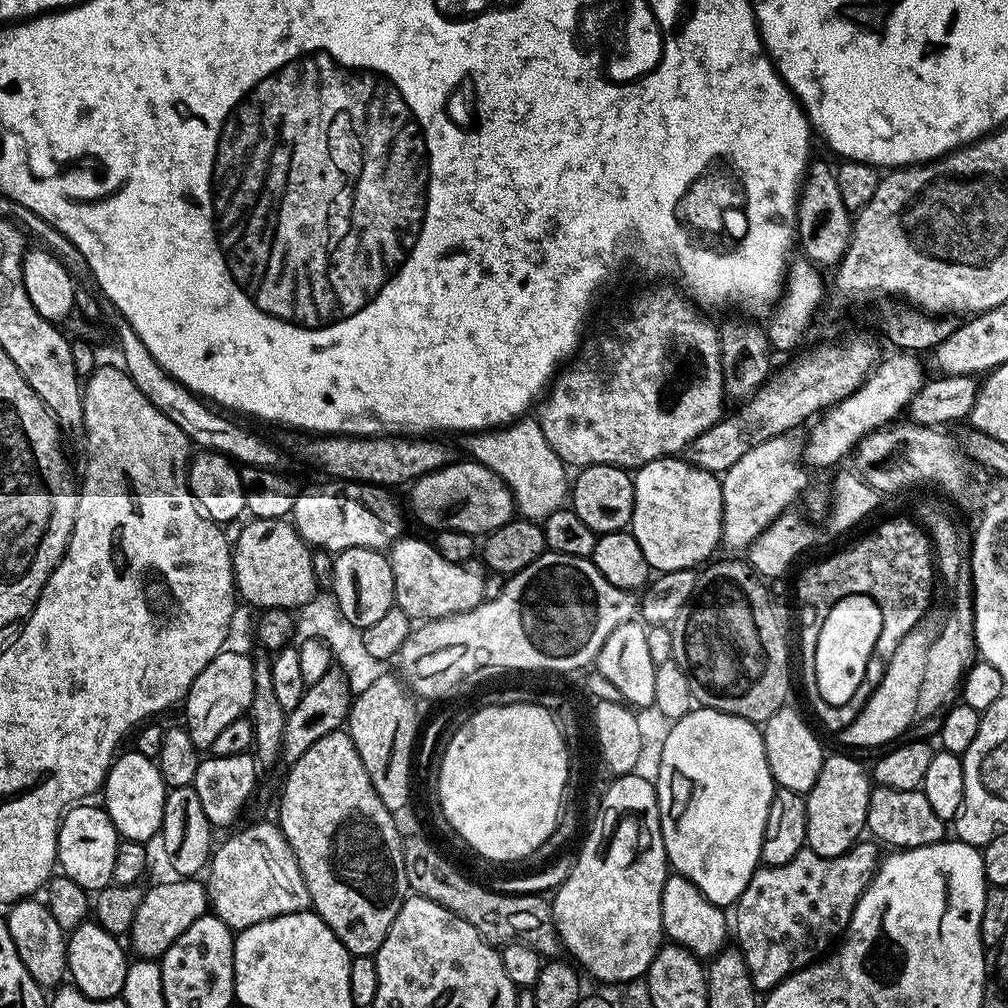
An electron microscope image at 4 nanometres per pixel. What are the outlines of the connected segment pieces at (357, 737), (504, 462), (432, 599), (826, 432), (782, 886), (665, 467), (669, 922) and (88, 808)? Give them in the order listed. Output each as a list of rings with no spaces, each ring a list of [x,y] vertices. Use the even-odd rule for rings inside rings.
[[[385,674],[354,696],[346,721],[346,731],[358,750],[358,758],[362,758],[370,782],[378,792],[378,798],[382,798],[382,806],[391,812],[408,806],[412,800],[418,724],[416,728],[416,708],[411,699],[409,689],[399,675]]]
[[[521,417],[501,429],[469,433],[467,455],[500,477],[512,494],[515,511],[523,519],[540,522],[563,507],[570,492],[570,478],[564,461],[546,442],[539,421],[530,417]]]
[[[401,535],[386,552],[392,571],[395,607],[401,608],[413,622],[423,622],[466,614],[466,610],[474,610],[484,603],[486,568],[479,559],[446,562],[431,539],[419,540],[416,536],[408,535]]]
[[[896,350],[893,353],[893,356],[885,355],[877,363],[859,390],[819,417],[820,425],[809,436],[808,445],[805,443],[802,448],[802,456],[809,469],[828,468],[831,464],[838,463],[869,433],[876,431],[877,428],[891,425],[897,419],[895,416],[907,409],[914,394],[918,394],[918,390],[926,383],[926,375],[924,376],[924,368],[920,365],[919,355],[907,350]]]
[[[857,842],[847,852],[837,856],[820,856],[814,851],[805,850],[785,864],[757,867],[746,890],[742,890],[734,905],[734,944],[744,955],[757,993],[767,994],[790,974],[802,970],[807,964],[815,964],[843,937],[858,898],[862,898],[882,859],[881,853],[876,853],[875,843],[864,843]]]
[[[684,458],[651,460],[635,469],[630,531],[646,554],[649,569],[657,573],[695,569],[709,559],[707,556],[721,543],[720,486],[717,473],[696,468]]]
[[[670,874],[666,878],[662,886],[662,926],[665,937],[671,943],[701,958],[717,956],[730,940],[730,920],[729,917],[728,920],[724,917],[724,912],[725,909],[721,905],[711,904],[702,894],[702,890],[698,890],[698,886],[694,886],[694,882],[690,882],[685,876]]]
[[[81,802],[68,809],[60,821],[58,838],[56,839],[56,858],[58,868],[63,875],[68,876],[77,886],[88,894],[95,894],[112,884],[114,874],[114,854],[118,843],[118,833],[108,813],[103,807],[92,805],[92,802]]]

